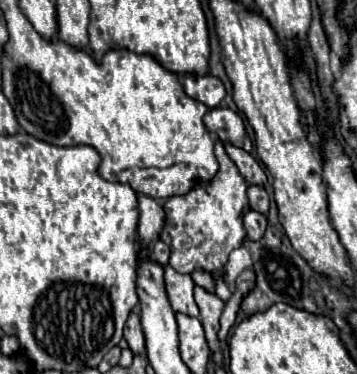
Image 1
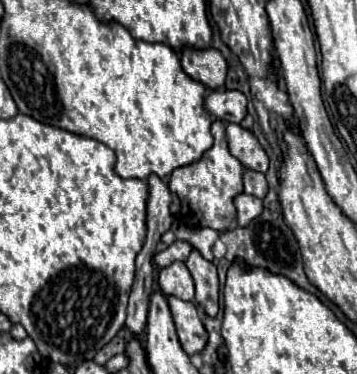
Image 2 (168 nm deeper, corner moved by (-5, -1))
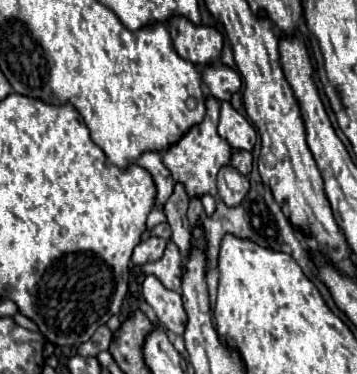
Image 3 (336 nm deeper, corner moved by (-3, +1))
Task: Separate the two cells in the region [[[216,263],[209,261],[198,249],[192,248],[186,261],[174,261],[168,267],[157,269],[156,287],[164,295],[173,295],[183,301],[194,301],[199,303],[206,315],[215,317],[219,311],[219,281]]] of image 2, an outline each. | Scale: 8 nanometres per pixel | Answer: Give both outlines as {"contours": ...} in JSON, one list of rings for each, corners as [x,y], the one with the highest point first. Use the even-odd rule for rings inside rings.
{"contours":[[[[192,248],[186,263],[195,286],[195,300],[206,315],[215,317],[219,311],[219,281],[216,263],[209,261],[198,249]]],[[[174,261],[168,267],[157,269],[156,287],[166,296],[173,295],[183,301],[195,300],[193,278],[184,261]]]]}

